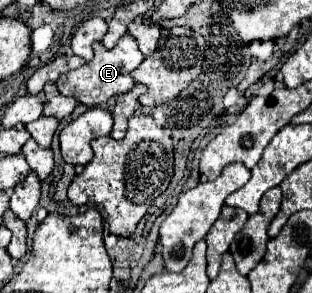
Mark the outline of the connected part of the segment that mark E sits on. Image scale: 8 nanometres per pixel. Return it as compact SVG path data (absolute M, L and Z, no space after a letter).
M124 34L112 50L106 50L102 42L96 42L94 44L94 58L90 62L86 62L84 66L60 76L60 80L56 82L56 88L64 96L72 96L84 106L100 106L100 104L108 102L112 96L120 96L124 92L130 92L136 86L130 72L136 70L138 64L142 64L142 60L144 60L144 56L138 50L138 42L130 34Z

